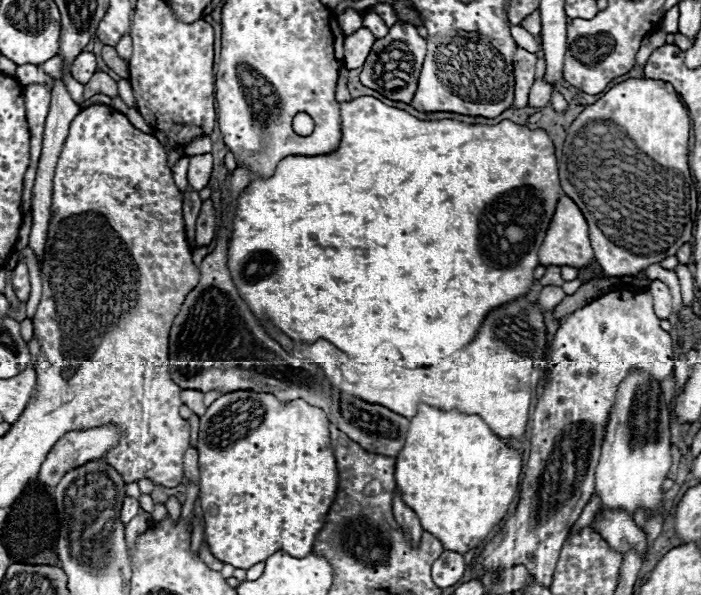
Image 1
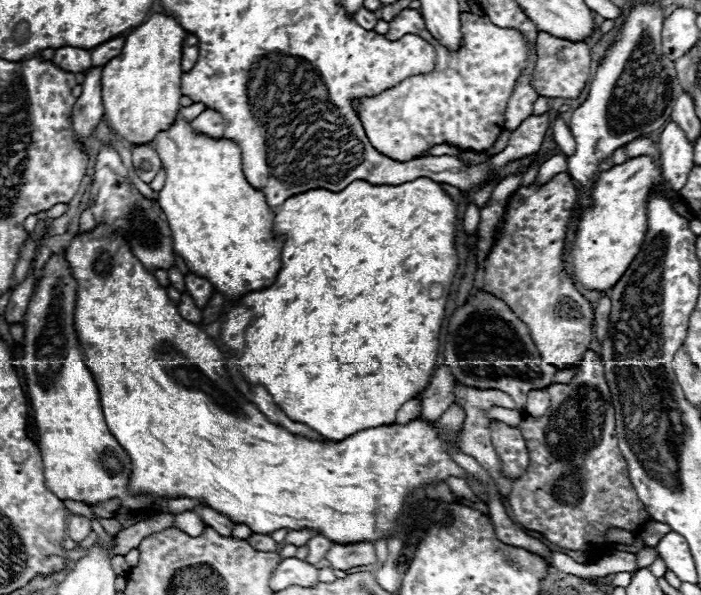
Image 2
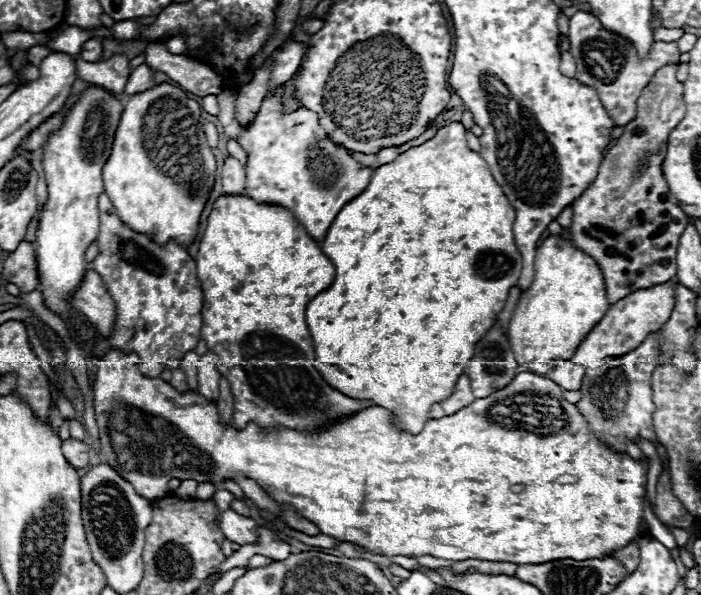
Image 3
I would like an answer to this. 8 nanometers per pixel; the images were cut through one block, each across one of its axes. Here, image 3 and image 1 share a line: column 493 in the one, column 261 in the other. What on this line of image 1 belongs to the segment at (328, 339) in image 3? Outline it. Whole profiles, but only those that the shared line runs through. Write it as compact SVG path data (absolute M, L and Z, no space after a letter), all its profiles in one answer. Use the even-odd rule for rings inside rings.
M362 96L362 98L354 98L350 102L342 102L340 104L340 144L336 150L332 150L330 154L322 154L322 156L286 156L284 160L278 162L276 170L272 176L268 178L256 178L256 180L250 180L250 184L242 190L240 198L238 198L238 206L236 206L236 214L234 214L234 230L232 230L232 240L230 240L230 248L228 248L228 270L230 270L230 278L234 282L234 286L238 288L238 294L242 296L242 300L248 304L248 308L252 310L252 314L256 316L256 320L264 326L266 322L270 322L274 328L278 328L282 334L290 336L292 342L298 342L298 344L314 344L318 340L328 340L330 344L334 344L338 350L342 350L346 356L350 358L358 358L358 360L364 360L366 354L370 354L378 344L382 342L390 342L402 362L406 366L428 366L428 364L436 364L440 362L442 358L454 354L456 350L462 350L464 346L468 346L468 342L472 342L476 330L480 328L480 322L484 320L484 314L488 314L488 310L496 308L496 306L502 306L504 302L512 302L512 298L520 298L524 296L530 286L532 286L532 272L534 268L538 266L538 248L546 236L546 230L548 230L548 224L552 220L552 214L554 214L554 208L556 208L556 202L562 194L560 190L560 180L558 180L558 164L556 164L556 156L554 156L554 144L550 140L550 136L544 132L544 130L530 130L526 126L520 126L520 124L514 124L510 120L504 120L496 126L474 126L474 124L464 124L464 122L456 122L456 120L436 120L436 122L424 122L424 120L418 120L414 116L410 116L408 112L404 110L398 110L398 108L392 108L392 106L386 106L382 104L380 100L372 98L372 96Z

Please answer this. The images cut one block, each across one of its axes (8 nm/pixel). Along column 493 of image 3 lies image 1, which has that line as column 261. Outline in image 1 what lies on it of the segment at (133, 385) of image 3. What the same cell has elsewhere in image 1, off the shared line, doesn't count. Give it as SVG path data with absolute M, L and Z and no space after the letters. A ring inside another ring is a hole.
M236 390L222 394L214 404L208 406L206 414L200 418L200 430L198 430L198 454L200 454L200 502L206 522L206 540L212 550L212 554L232 564L234 568L250 568L258 562L264 562L274 552L282 550L294 558L304 558L312 552L314 538L320 532L320 526L324 524L324 518L328 514L328 506L332 506L332 498L336 494L336 460L330 446L330 432L328 432L328 418L320 408L308 406L304 400L292 400L292 402L280 402L272 394L258 394L252 390Z

